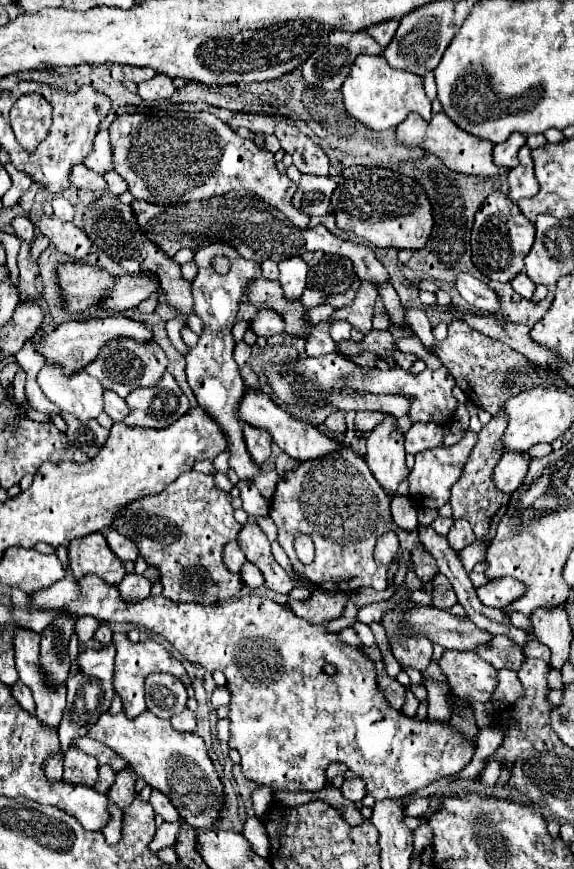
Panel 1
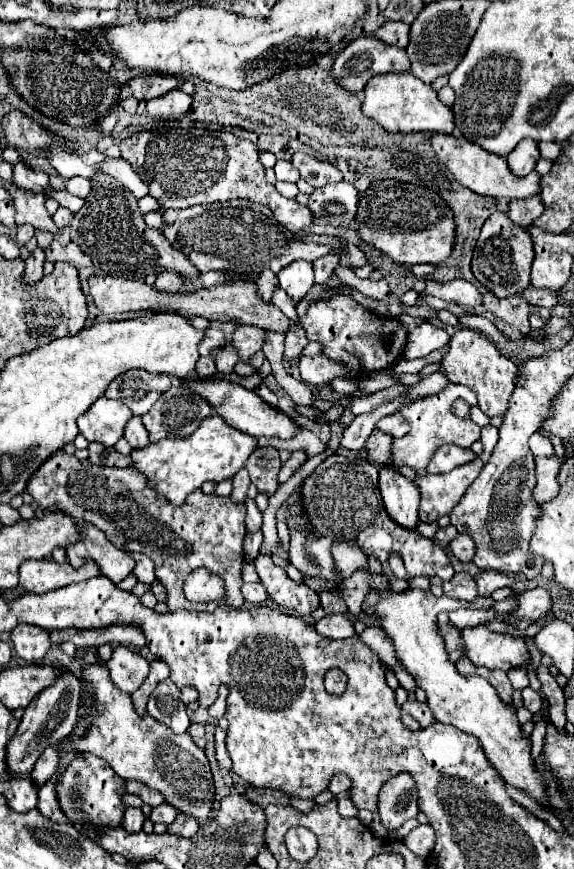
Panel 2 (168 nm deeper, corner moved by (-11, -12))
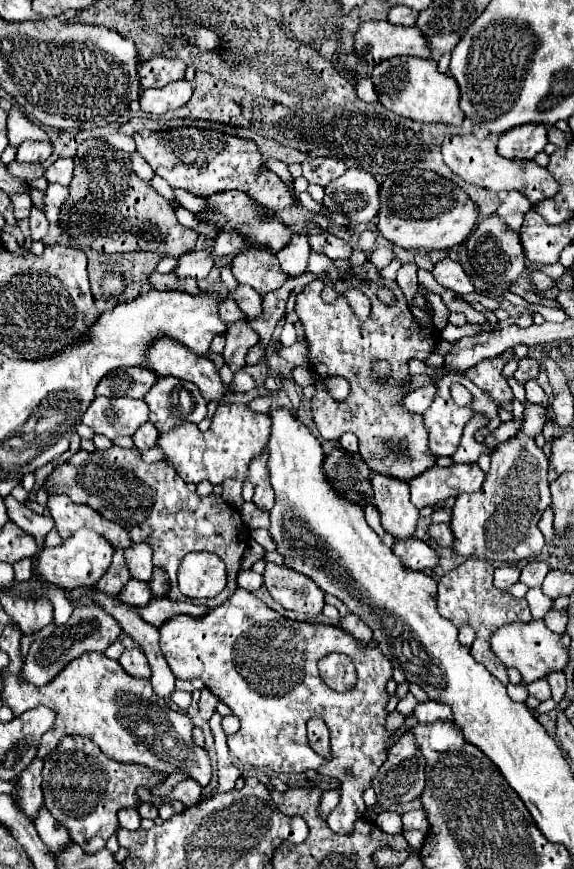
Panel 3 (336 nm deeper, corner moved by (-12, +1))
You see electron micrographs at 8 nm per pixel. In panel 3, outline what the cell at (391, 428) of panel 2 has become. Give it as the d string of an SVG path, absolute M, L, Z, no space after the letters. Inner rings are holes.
M424 385L420 389L414 389L410 391L406 397L404 397L404 405L408 411L412 413L424 413L432 401L434 401L434 395L436 395L436 385Z

